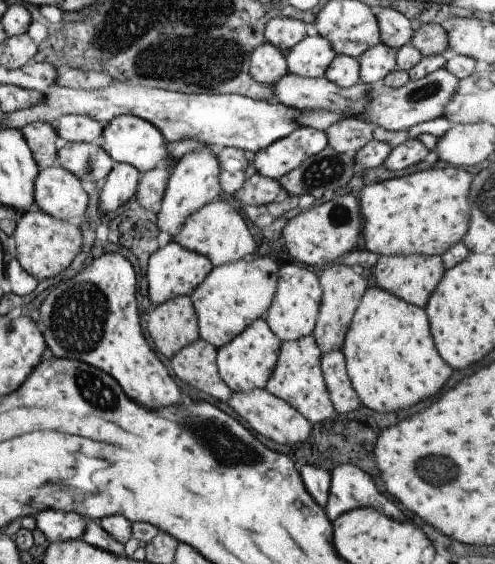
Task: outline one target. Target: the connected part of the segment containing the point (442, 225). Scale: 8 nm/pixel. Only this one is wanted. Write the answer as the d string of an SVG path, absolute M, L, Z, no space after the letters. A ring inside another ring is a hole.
M430 167L402 177L362 187L359 210L362 219L361 235L364 247L377 256L422 254L441 256L451 245L458 243L469 224L469 190L472 175L456 167Z

